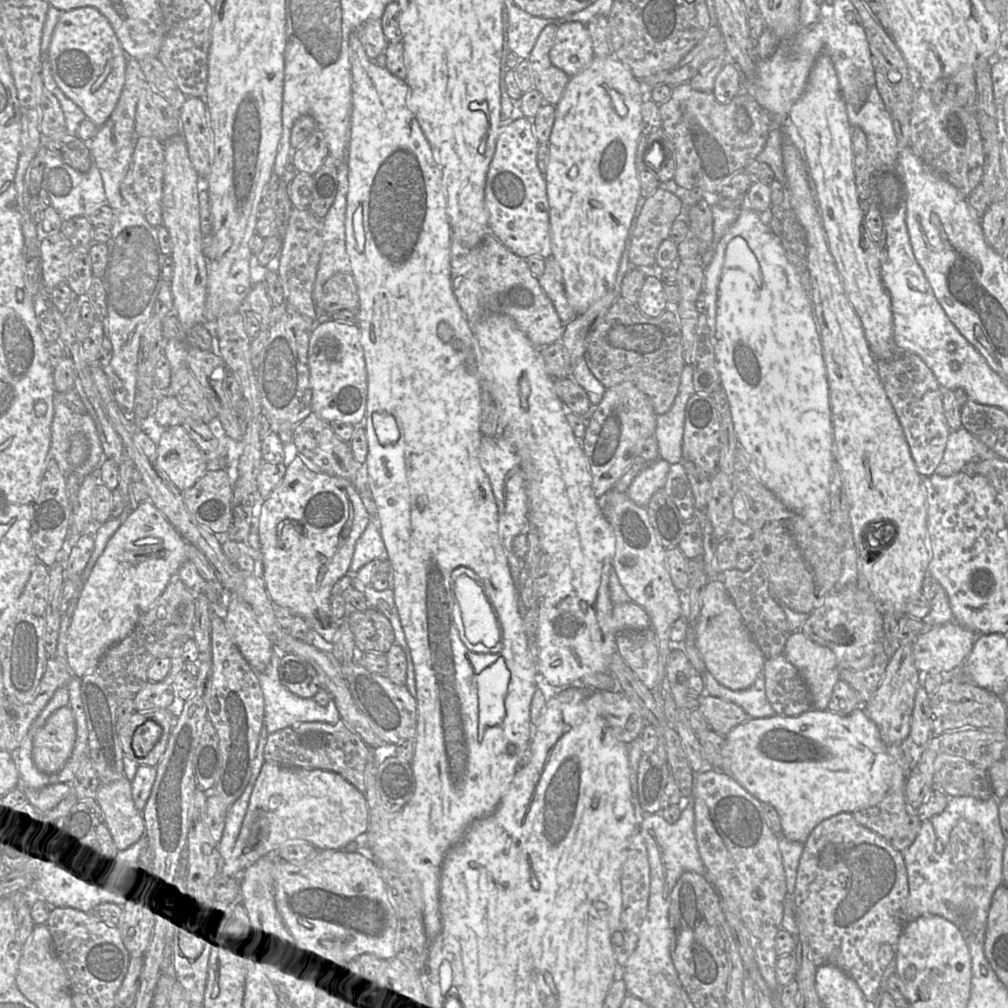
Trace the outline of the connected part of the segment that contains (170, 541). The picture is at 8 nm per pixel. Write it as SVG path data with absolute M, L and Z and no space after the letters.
M149 500L136 504L108 541L84 582L68 628L67 663L78 678L92 673L105 652L126 638L188 560L188 545Z

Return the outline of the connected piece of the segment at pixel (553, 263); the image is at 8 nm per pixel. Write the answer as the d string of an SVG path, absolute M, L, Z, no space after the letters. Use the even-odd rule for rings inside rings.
M554 257L545 260L545 270L538 281L544 293L551 300L561 322L567 324L575 319L577 314L567 301L562 269Z

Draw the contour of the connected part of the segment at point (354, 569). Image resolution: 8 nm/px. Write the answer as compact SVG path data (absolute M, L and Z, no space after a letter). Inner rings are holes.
M370 520L355 545L349 573L356 575L364 565L374 559L387 560L388 553L377 522Z

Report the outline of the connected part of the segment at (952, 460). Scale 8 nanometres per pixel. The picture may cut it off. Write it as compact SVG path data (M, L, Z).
M962 427L951 431L943 459L935 473L944 477L952 476L965 472L970 462L981 462L997 456L978 437Z

